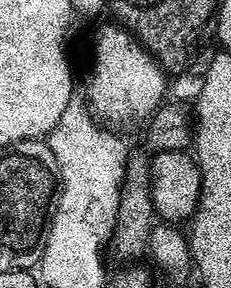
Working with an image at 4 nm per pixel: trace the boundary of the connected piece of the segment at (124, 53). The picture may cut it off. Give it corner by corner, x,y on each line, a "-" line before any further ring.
112,24
103,26
93,41
93,74
89,77
87,104
98,122
109,127
148,122
166,100
167,74
128,29

